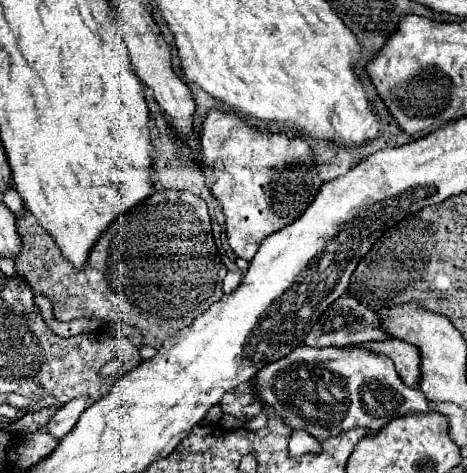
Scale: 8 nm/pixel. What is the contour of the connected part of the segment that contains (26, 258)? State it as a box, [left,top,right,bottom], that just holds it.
[14,190,228,350]

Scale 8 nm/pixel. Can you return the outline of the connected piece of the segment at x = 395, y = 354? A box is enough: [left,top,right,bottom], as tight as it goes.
[362,338,422,388]

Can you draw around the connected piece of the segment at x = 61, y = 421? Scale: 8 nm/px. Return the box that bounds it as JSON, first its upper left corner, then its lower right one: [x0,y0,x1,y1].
[46,398,92,438]

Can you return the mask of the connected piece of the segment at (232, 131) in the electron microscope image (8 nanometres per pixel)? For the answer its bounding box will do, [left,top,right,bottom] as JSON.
[200,110,322,262]

